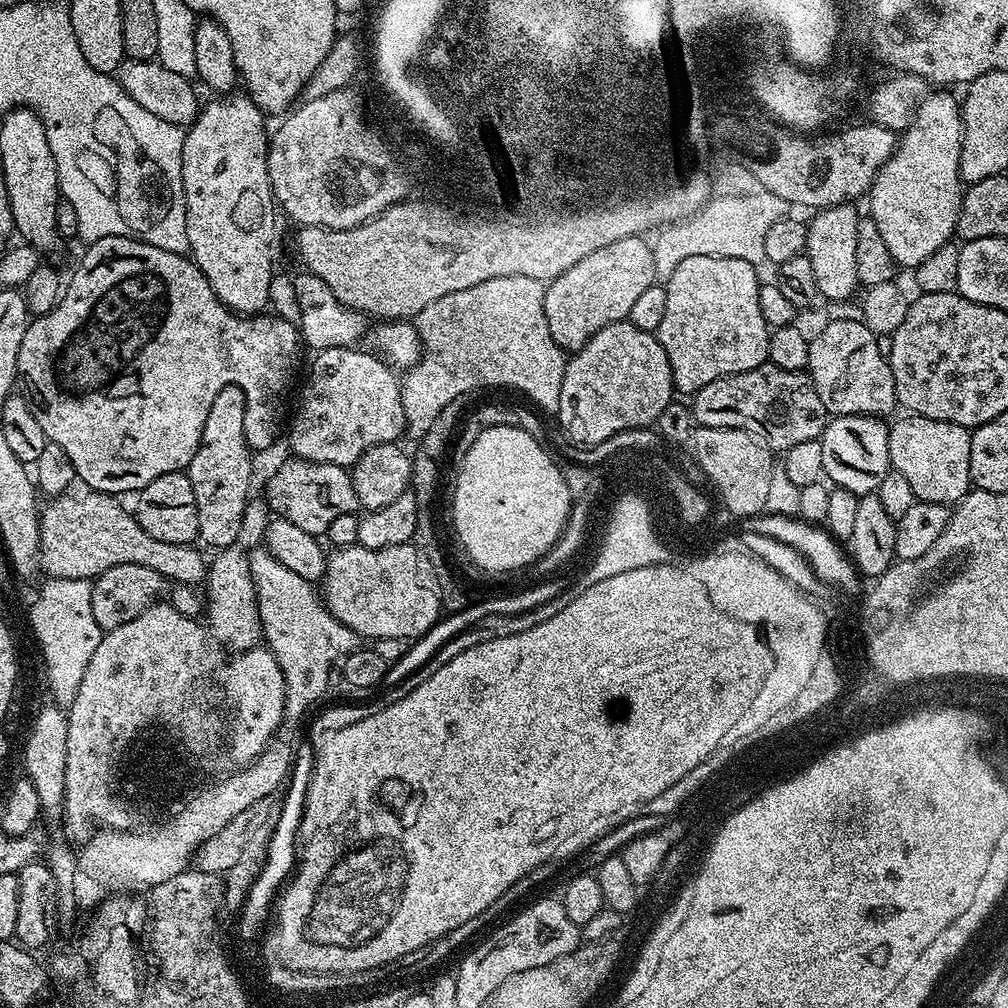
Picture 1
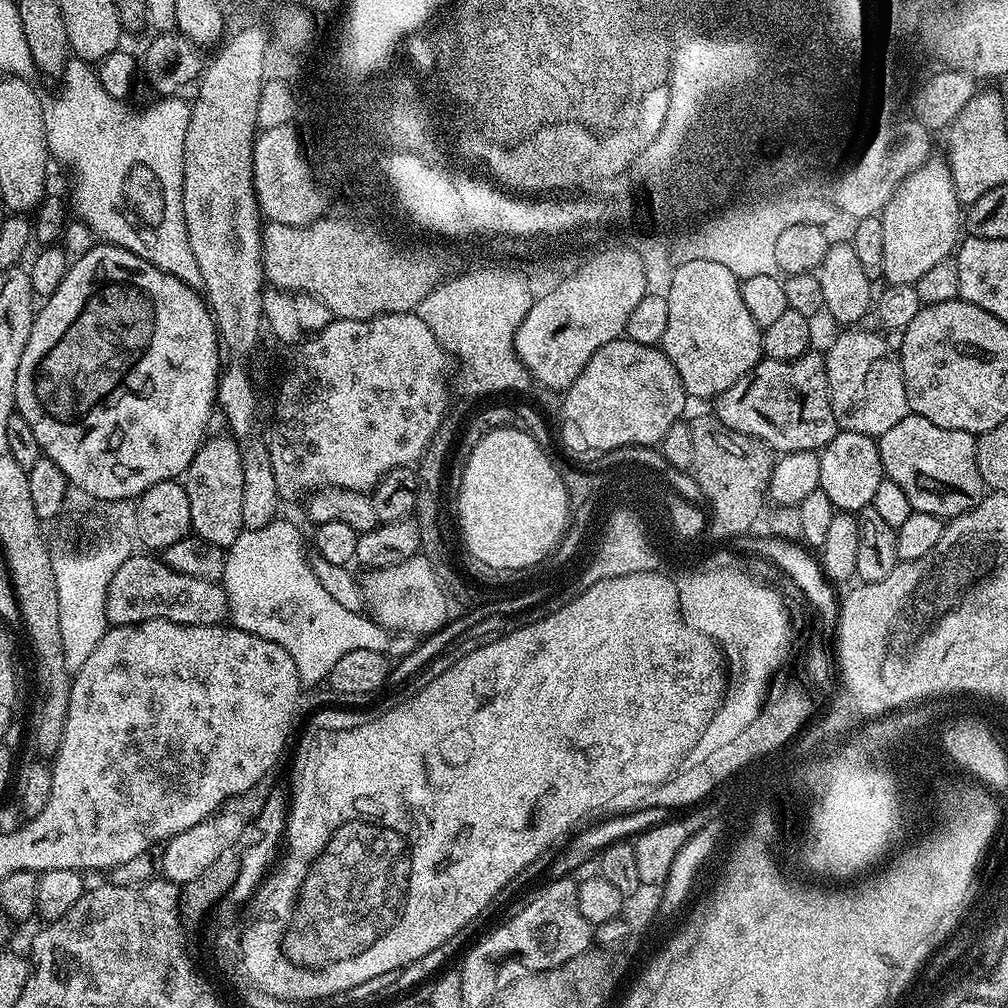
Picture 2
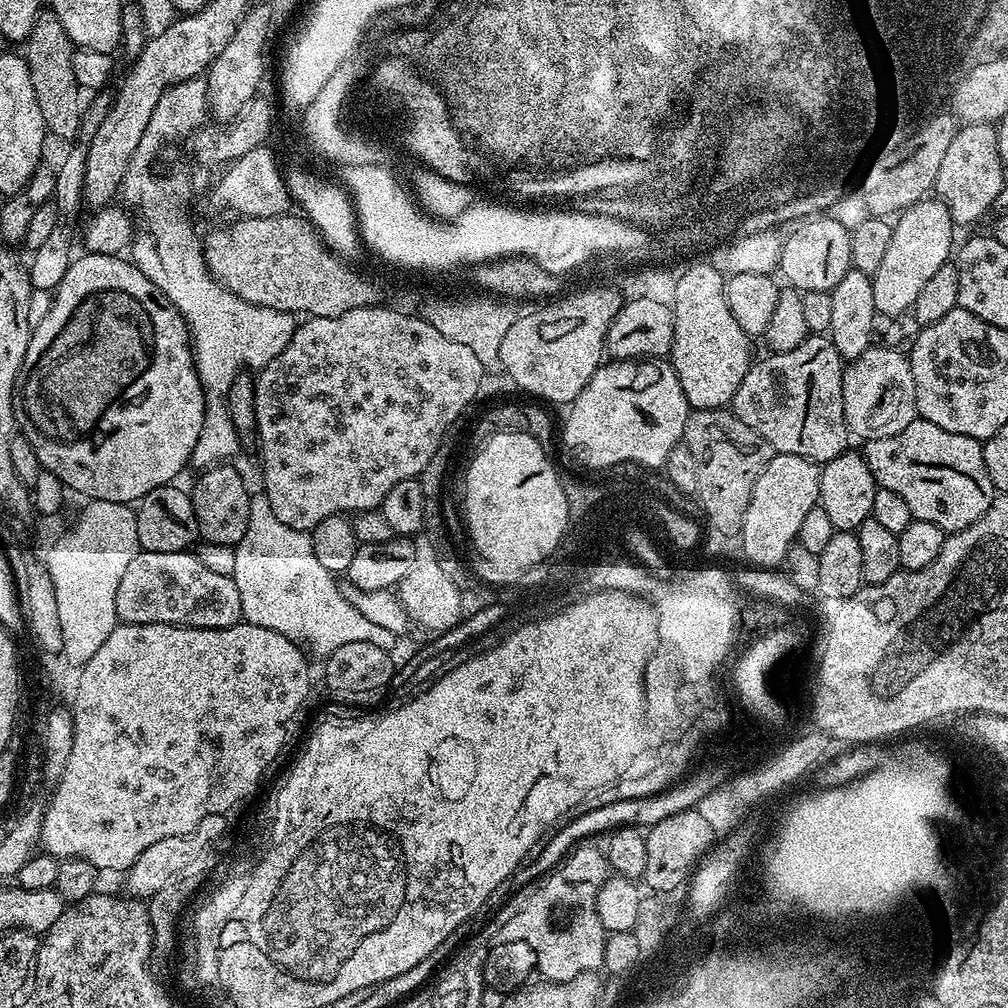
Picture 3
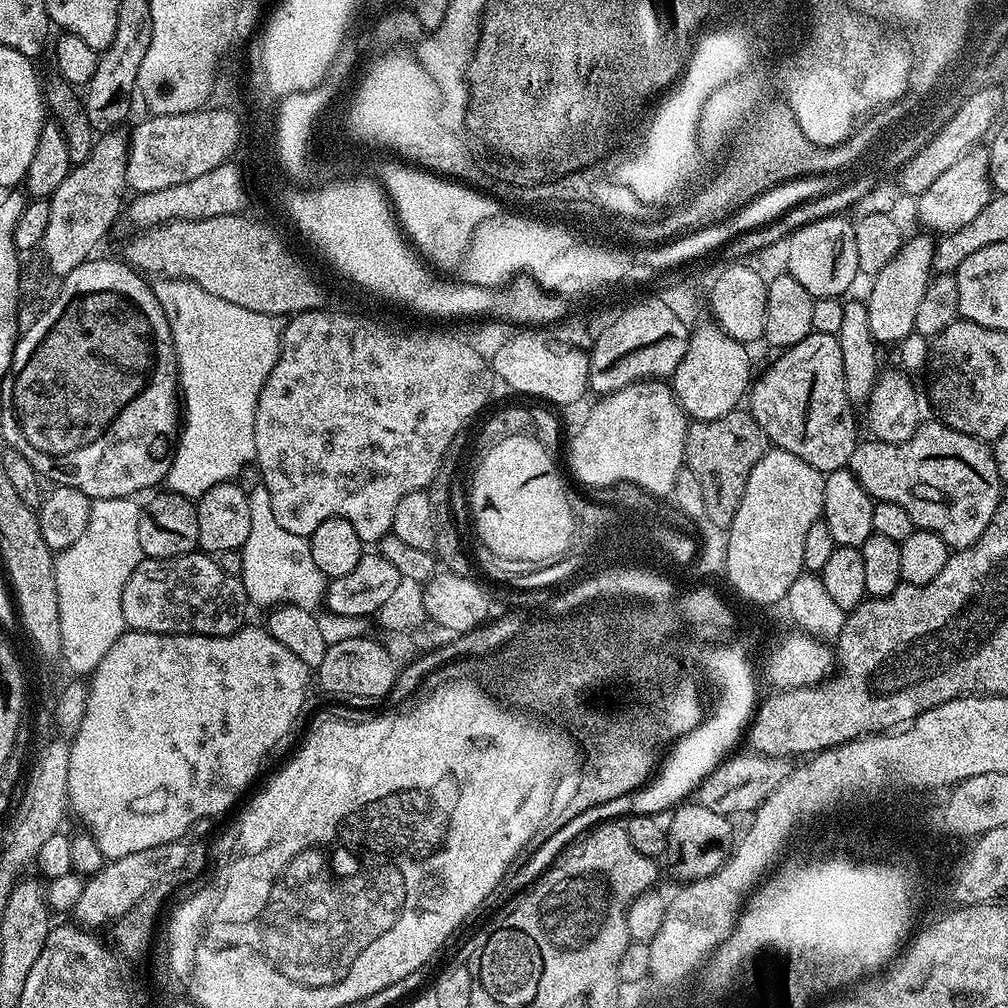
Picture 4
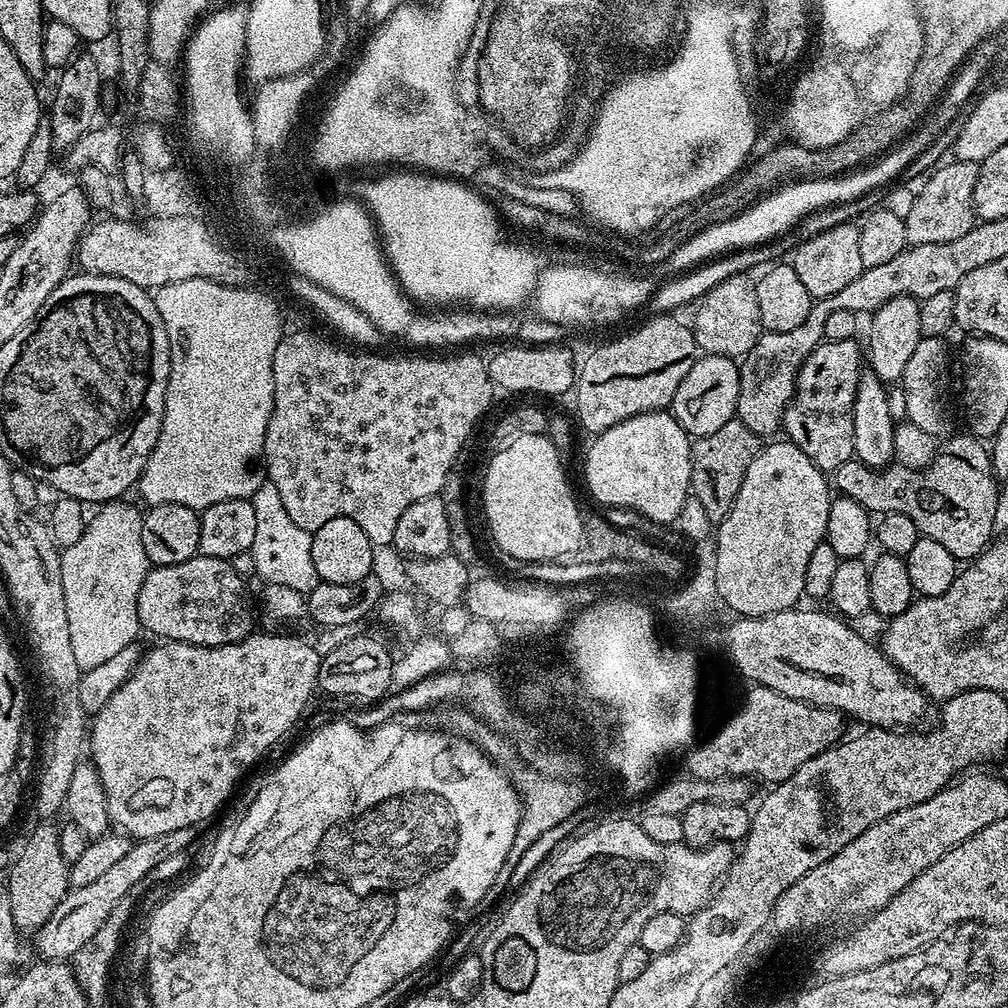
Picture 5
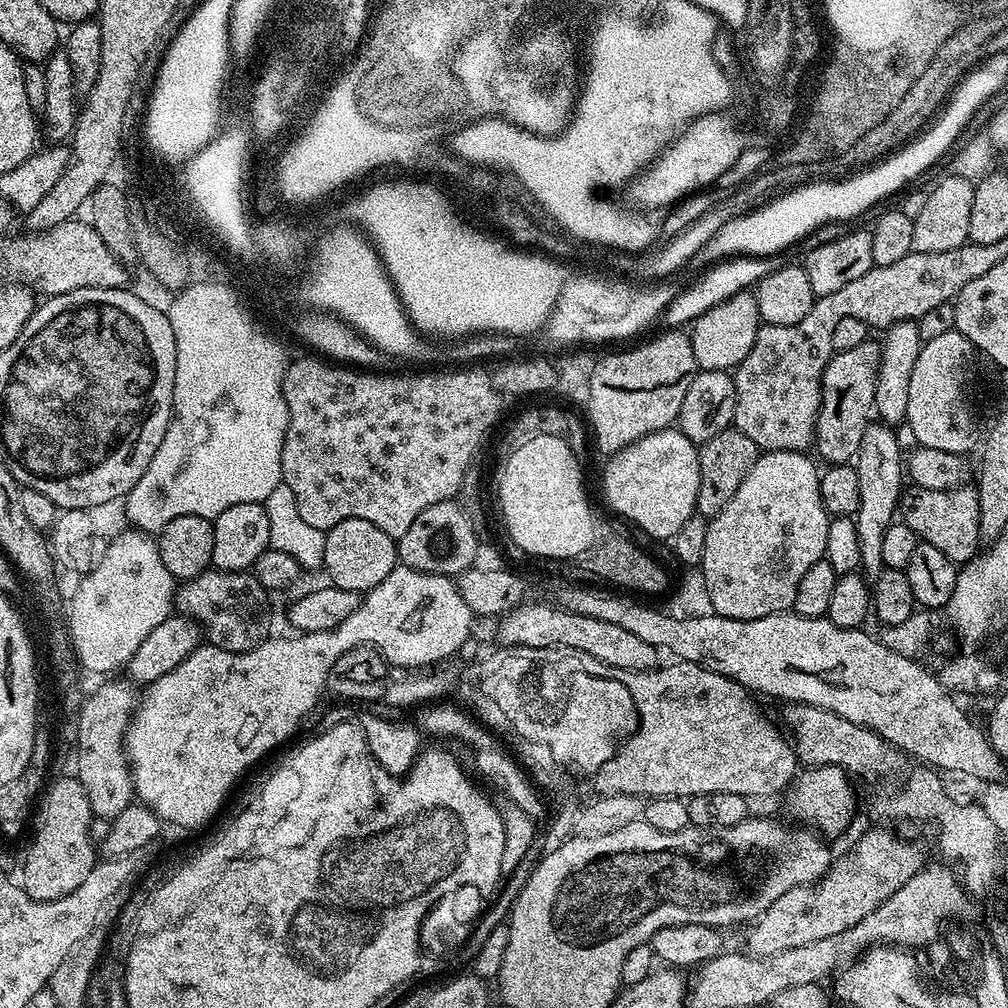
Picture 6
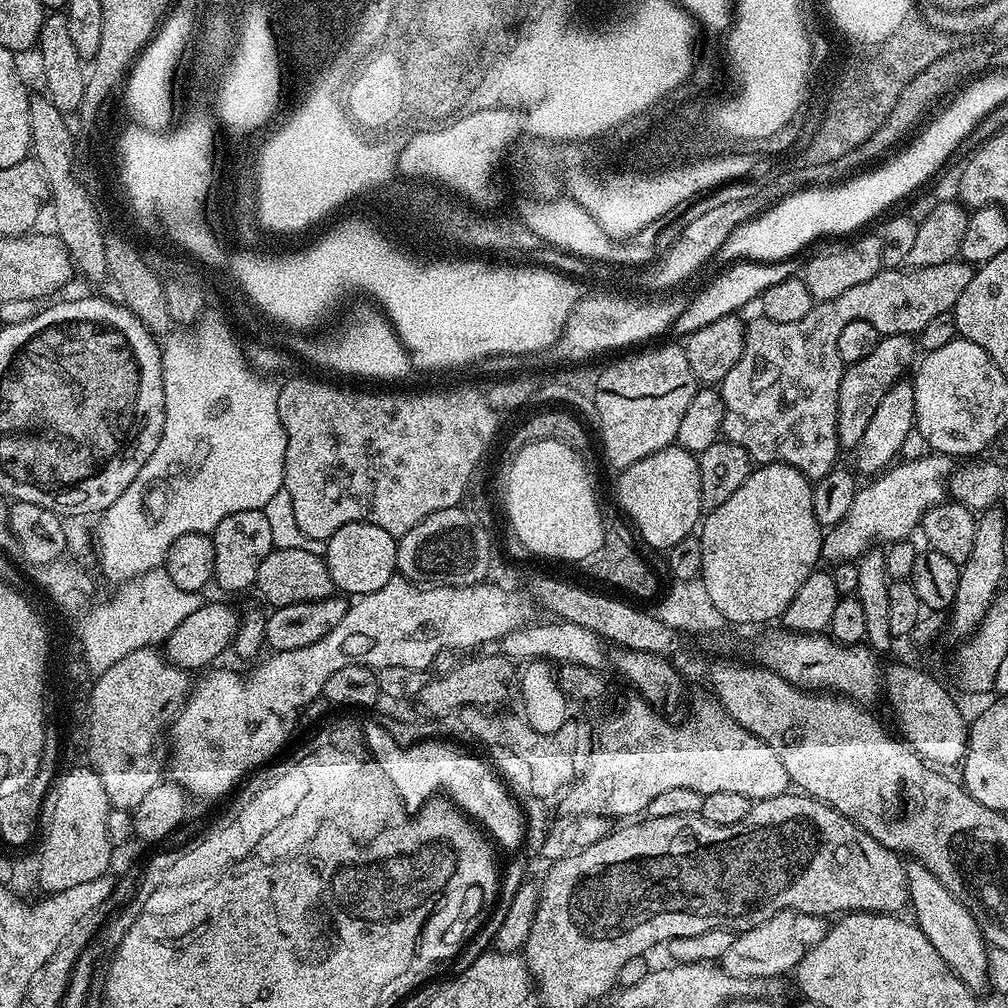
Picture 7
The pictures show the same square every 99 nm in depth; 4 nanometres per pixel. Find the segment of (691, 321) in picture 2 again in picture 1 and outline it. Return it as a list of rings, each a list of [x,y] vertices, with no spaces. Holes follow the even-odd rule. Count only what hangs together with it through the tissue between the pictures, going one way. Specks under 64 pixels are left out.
[[[690,257],[679,262],[666,283],[666,314],[654,334],[662,350],[666,350],[666,358],[670,358],[672,383],[677,393],[695,394],[718,378],[768,363],[770,329],[762,318],[762,306],[758,306],[762,280],[756,277],[756,272],[757,265],[736,257]]]

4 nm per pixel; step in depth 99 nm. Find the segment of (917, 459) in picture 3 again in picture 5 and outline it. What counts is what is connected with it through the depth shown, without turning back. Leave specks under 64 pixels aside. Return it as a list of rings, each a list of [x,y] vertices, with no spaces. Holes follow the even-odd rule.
[[[967,435],[956,436],[953,440],[942,444],[942,450],[937,451],[936,457],[925,468],[908,468],[904,464],[893,462],[887,468],[877,470],[867,468],[861,460],[855,458],[842,462],[842,466],[838,466],[834,473],[835,491],[861,504],[869,514],[885,512],[906,514],[906,518],[914,522],[923,539],[933,540],[939,542],[941,546],[946,546],[946,550],[950,550],[950,554],[958,562],[971,562],[988,547],[993,539],[999,491],[997,478],[992,473],[989,449],[985,445],[983,448],[980,445],[983,443],[975,435]]]

